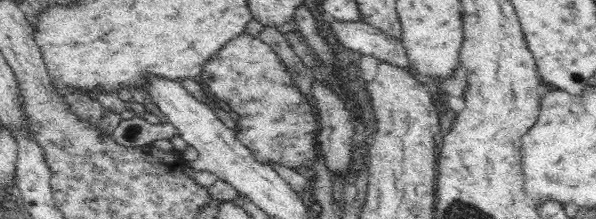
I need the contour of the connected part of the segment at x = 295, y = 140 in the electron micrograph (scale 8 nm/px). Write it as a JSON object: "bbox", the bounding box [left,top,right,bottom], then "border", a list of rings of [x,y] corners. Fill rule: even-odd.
{"bbox":[203,33,317,167],"border":[[[243,33],[229,41],[203,69],[203,81],[207,83],[208,92],[215,93],[219,100],[227,102],[233,112],[239,114],[237,140],[250,150],[259,162],[275,161],[285,167],[311,167],[317,159],[313,139],[317,131],[317,120],[305,96],[300,93],[292,76],[285,67],[278,53],[265,42]]]}

